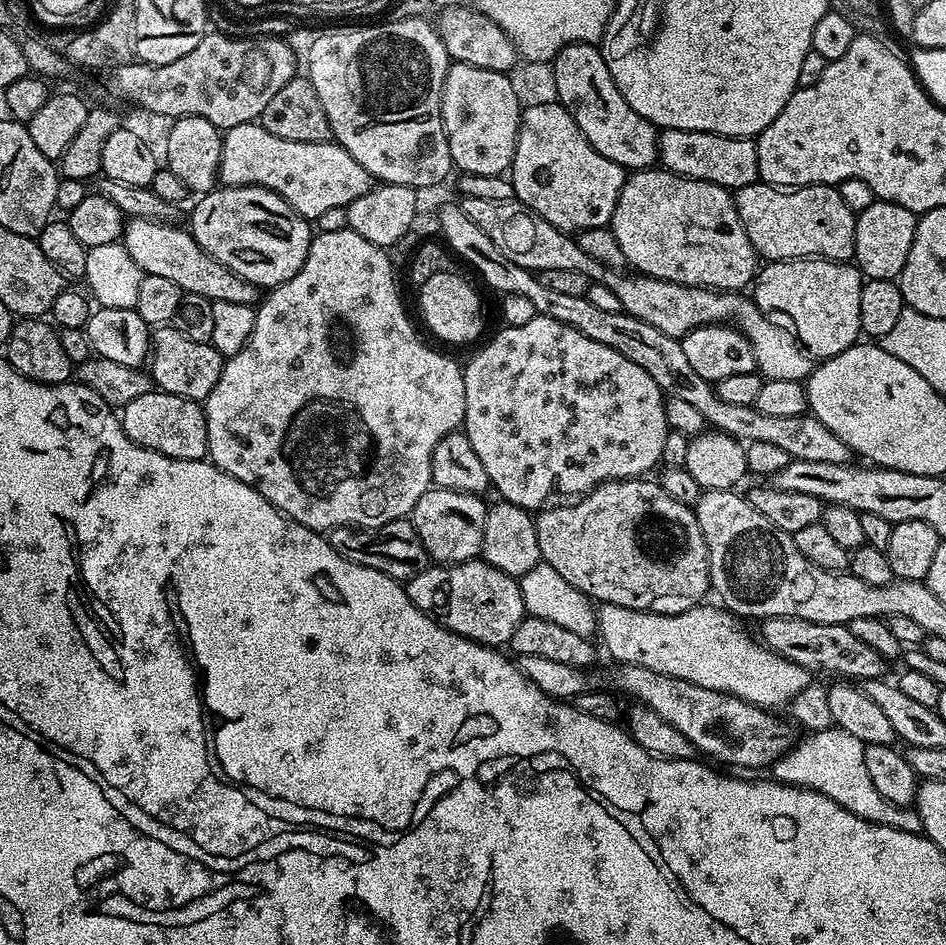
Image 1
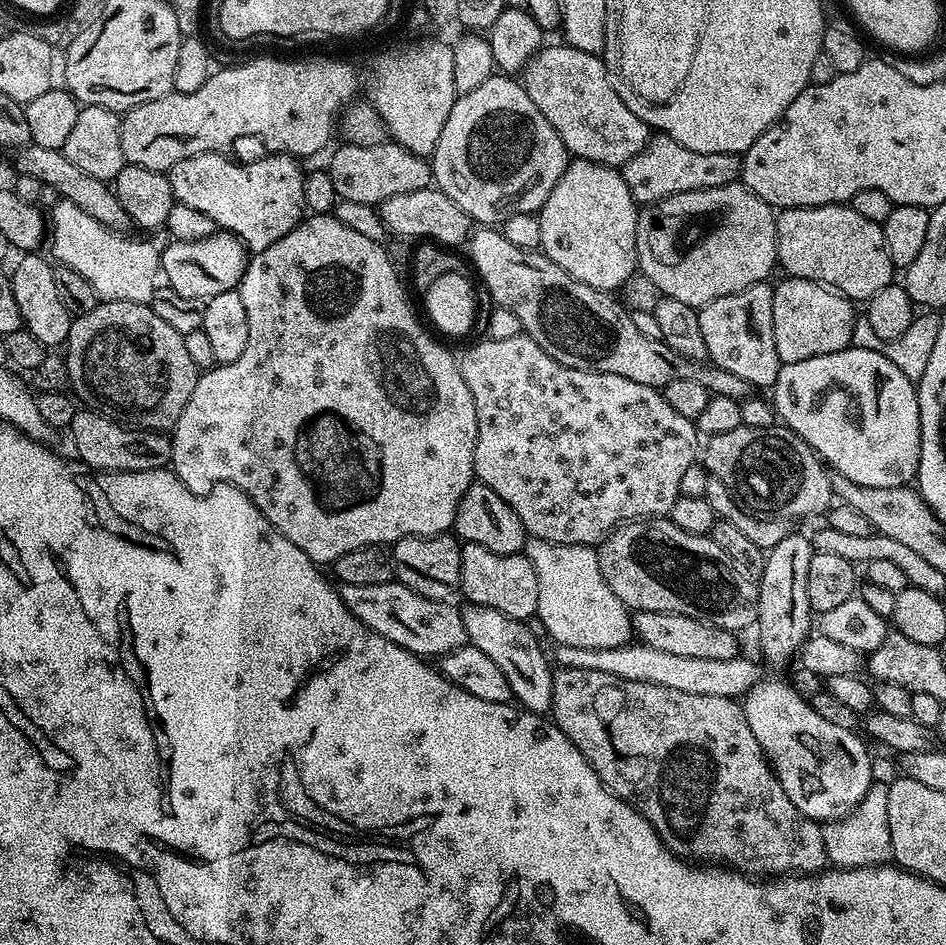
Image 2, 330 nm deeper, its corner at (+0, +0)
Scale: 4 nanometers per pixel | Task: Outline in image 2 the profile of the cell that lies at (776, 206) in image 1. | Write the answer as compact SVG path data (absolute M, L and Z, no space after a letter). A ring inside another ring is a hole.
M847 203L823 204L817 208L786 208L776 217L776 258L779 267L785 268L789 277L798 280L815 280L853 302L867 302L878 290L894 280L890 254L886 250L883 227L870 218L862 218L858 210Z

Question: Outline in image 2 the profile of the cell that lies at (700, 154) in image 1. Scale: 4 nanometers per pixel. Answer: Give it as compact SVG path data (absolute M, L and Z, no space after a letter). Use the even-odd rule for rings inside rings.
M656 134L648 141L648 145L634 158L625 160L622 165L622 175L630 194L637 205L651 206L683 192L710 190L718 186L737 183L742 172L742 160L739 155L702 154L694 150L686 150L678 142L668 136Z

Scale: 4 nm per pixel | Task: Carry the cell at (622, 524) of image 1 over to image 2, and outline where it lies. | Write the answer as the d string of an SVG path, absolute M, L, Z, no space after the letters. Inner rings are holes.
M649 518L639 522L621 524L599 545L598 559L604 580L614 590L616 597L629 610L670 612L674 615L689 616L724 629L733 634L740 634L743 628L757 623L757 597L743 596L736 589L738 577L735 566L728 560L723 550L712 541L710 535L695 536L686 534L686 530L678 530L667 518Z

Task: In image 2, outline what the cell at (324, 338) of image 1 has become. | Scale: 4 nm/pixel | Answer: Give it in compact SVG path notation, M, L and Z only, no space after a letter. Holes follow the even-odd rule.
M312 214L307 218L301 219L296 227L290 229L282 238L278 238L278 242L266 246L266 250L255 253L255 255L249 259L248 265L244 268L244 276L240 279L238 285L238 291L242 298L242 306L246 308L246 326L248 327L246 350L242 350L242 354L238 354L238 358L234 362L230 362L229 364L216 364L207 369L207 371L197 379L194 390L190 394L190 398L186 402L182 414L177 418L170 432L172 442L171 471L175 472L176 477L179 478L191 492L197 494L209 492L213 484L233 484L235 488L241 488L244 492L248 493L248 497L250 497L256 504L256 507L260 509L260 515L271 522L272 527L275 528L277 532L281 532L291 544L298 546L298 550L302 550L320 566L324 566L327 560L328 563L334 562L342 554L346 554L355 548L364 548L368 544L386 544L391 546L395 544L397 540L401 540L407 536L445 535L445 533L455 525L456 514L461 511L462 501L467 497L468 489L471 488L474 483L472 463L474 462L474 446L476 445L476 435L478 434L478 418L474 410L474 398L462 378L457 357L455 355L451 356L451 354L435 340L437 337L433 335L427 327L424 329L423 326L420 325L420 320L416 317L416 312L412 309L412 304L408 301L407 294L404 293L404 284L400 281L400 276L396 273L396 268L392 265L391 258L388 257L380 247L381 245L377 243L377 241L364 237L358 230L348 228L341 221L336 220L332 214Z

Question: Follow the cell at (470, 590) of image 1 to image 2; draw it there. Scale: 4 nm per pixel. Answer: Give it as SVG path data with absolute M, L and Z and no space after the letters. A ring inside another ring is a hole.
M465 603L462 608L468 644L482 650L502 674L506 674L506 682L510 682L510 690L515 703L527 711L543 715L552 706L553 667L549 657L544 656L535 636L528 630L527 623L510 618L493 608Z

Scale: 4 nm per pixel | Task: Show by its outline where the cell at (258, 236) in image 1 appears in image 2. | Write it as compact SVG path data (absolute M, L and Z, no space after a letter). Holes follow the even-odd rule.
M223 230L197 240L172 240L159 253L158 268L168 279L168 284L180 296L217 296L220 292L233 291L244 276L244 268L250 256L243 244Z

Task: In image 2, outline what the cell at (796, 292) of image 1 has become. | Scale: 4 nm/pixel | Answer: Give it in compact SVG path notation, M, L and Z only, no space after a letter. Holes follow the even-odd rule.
M784 278L772 289L774 298L774 346L781 365L793 364L849 347L852 340L853 301L815 280Z

